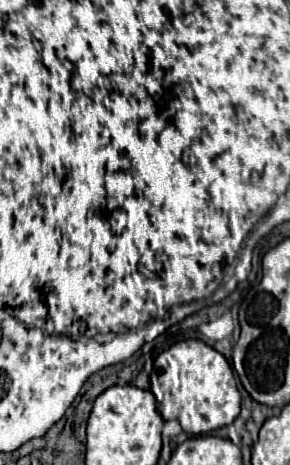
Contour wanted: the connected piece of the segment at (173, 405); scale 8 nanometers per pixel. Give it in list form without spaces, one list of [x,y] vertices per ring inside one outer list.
[[[185,339],[156,357],[150,374],[150,391],[165,421],[177,419],[189,435],[203,435],[235,421],[241,410],[241,394],[227,359],[199,339]]]

